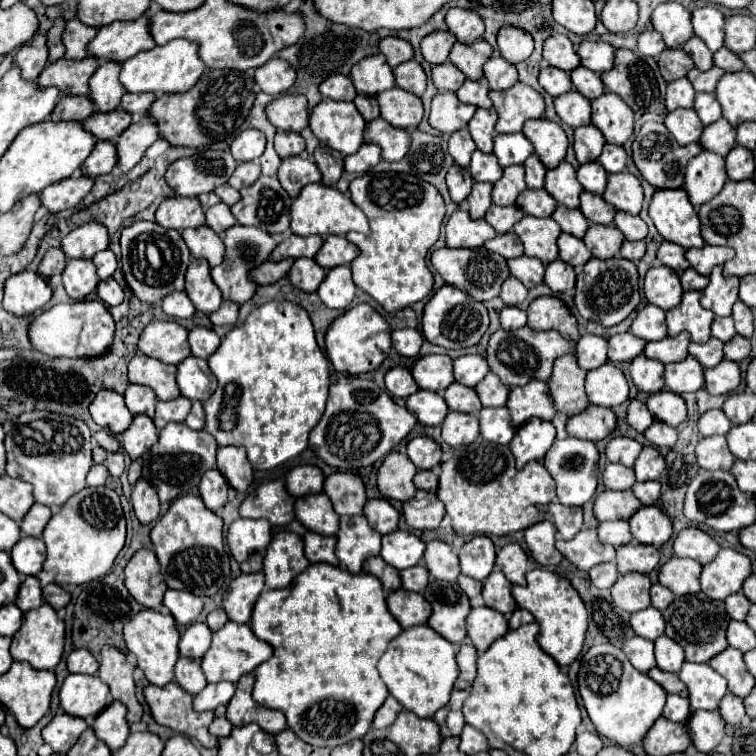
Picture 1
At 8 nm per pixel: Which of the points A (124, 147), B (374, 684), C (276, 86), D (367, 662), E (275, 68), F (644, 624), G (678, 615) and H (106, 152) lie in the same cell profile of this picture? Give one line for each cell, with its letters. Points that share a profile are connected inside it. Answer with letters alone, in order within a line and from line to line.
A
B D
C E
F
G
H

